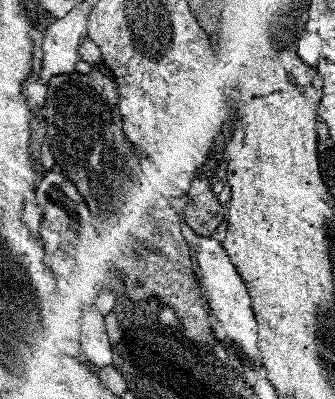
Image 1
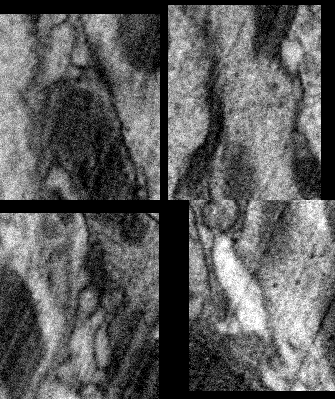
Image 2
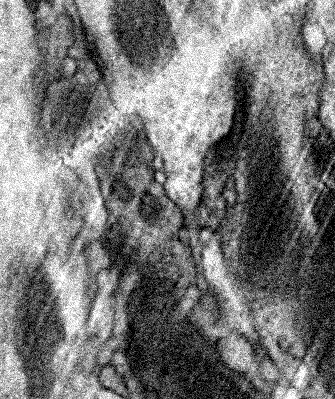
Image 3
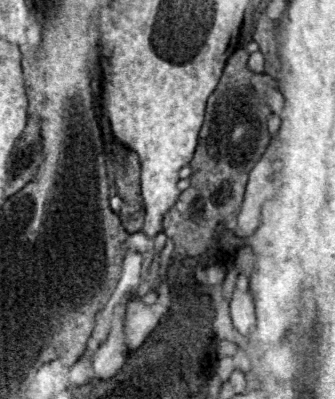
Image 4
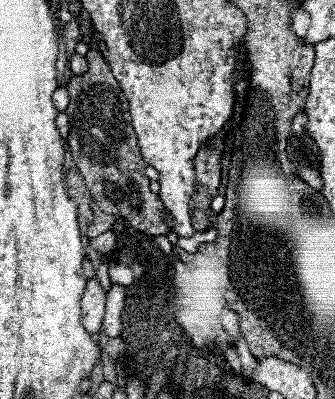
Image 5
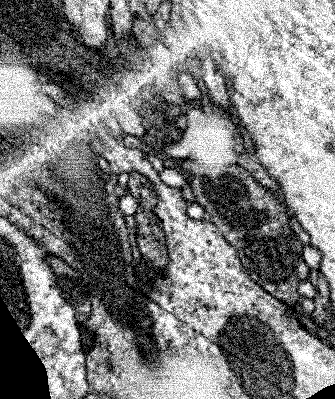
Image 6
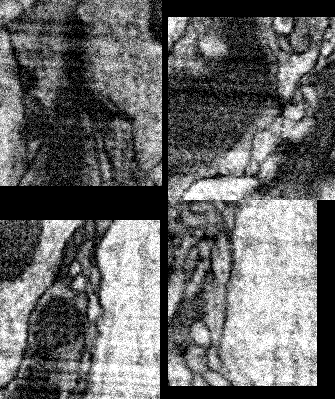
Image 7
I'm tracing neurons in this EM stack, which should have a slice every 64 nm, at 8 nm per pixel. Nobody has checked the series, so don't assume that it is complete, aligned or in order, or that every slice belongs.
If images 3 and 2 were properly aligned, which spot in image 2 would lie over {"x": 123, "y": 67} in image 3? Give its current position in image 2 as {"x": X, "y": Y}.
{"x": 124, "y": 74}

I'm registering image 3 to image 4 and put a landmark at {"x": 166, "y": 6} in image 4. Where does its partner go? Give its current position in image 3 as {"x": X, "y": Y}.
{"x": 158, "y": 12}

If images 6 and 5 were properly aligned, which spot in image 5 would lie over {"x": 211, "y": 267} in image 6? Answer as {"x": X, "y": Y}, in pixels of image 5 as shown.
{"x": 161, "y": 118}

